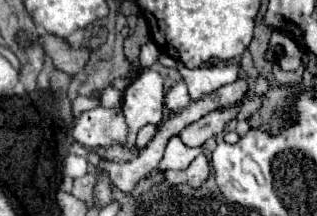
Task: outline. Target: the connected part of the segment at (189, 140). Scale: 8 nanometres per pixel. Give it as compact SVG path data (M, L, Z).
M231 108L231 110L213 110L209 114L205 114L203 118L199 118L197 122L191 122L189 126L185 126L185 130L181 130L181 140L187 146L201 146L205 140L209 140L211 136L219 132L223 132L225 124L229 120L233 120L239 114L239 108Z

